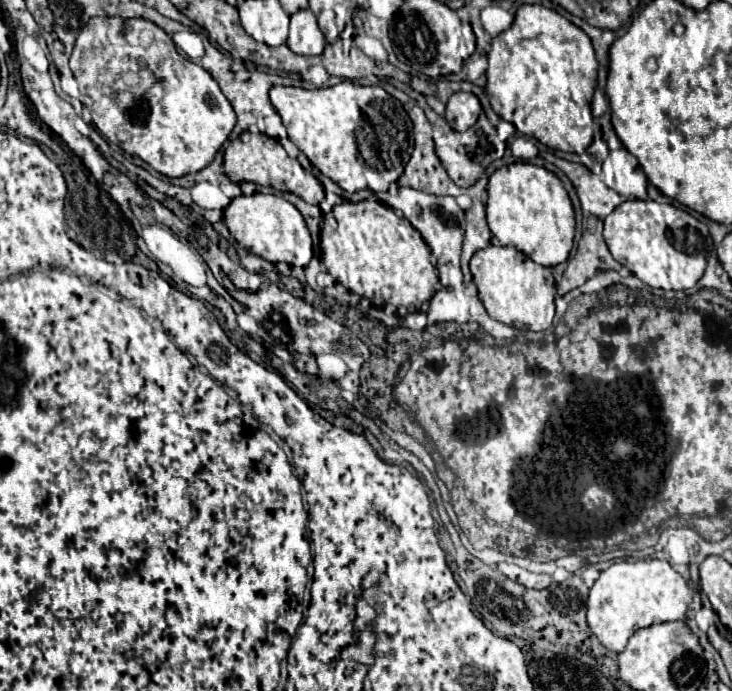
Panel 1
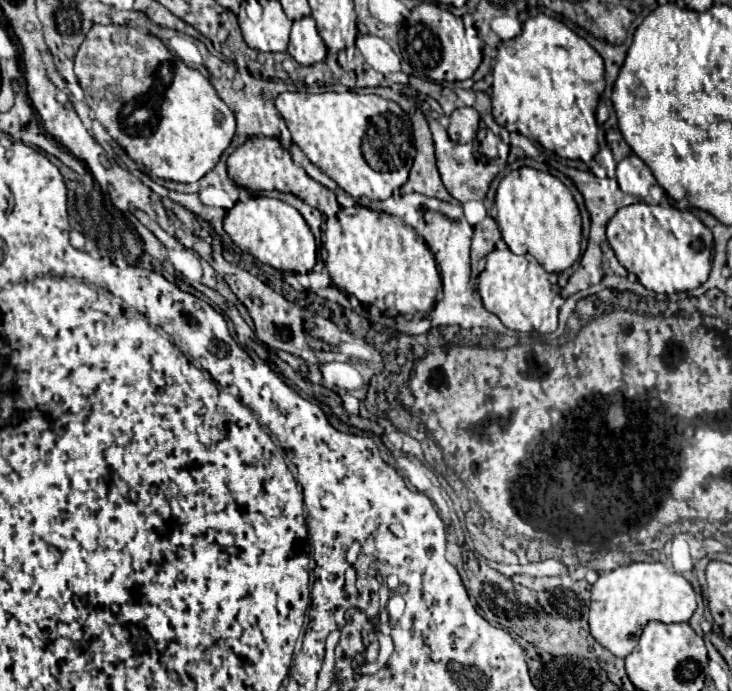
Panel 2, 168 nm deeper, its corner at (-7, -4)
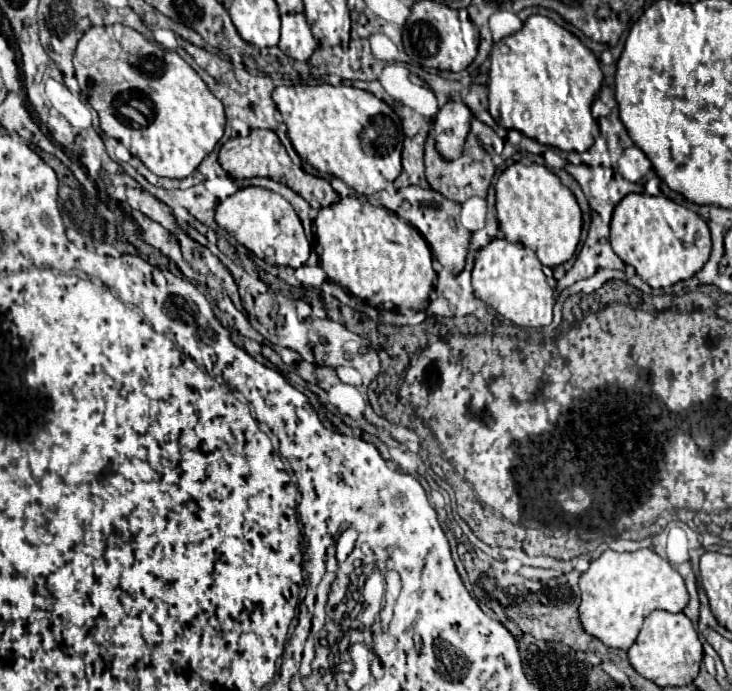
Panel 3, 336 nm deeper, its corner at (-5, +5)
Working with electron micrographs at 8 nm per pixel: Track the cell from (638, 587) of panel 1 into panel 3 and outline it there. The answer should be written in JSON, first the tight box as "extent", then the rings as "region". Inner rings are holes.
{"extent":[578,549,690,649],"region":[[[606,549],[598,559],[590,561],[578,585],[582,595],[578,613],[584,631],[614,649],[628,649],[634,643],[648,613],[656,609],[680,613],[690,599],[680,573],[652,549],[638,549],[634,553]]]}

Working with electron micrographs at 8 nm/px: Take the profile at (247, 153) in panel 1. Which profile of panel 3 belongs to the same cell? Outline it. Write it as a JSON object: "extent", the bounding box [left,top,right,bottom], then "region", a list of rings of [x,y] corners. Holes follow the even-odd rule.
{"extent":[218,129,340,209],"region":[[[254,129],[254,131],[250,131],[248,137],[232,137],[232,139],[228,139],[220,147],[220,151],[218,151],[218,163],[222,165],[222,169],[232,179],[268,177],[268,179],[274,179],[278,183],[284,183],[292,191],[296,191],[300,197],[304,197],[310,203],[310,207],[314,209],[329,207],[332,203],[340,200],[340,197],[333,190],[328,180],[320,179],[320,177],[312,177],[312,175],[304,173],[298,165],[294,165],[290,161],[284,145],[276,137],[276,133],[270,131],[270,129]]]}

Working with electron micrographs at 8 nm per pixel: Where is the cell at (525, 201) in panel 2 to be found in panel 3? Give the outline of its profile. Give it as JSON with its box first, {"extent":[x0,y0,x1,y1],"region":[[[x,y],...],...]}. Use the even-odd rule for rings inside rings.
{"extent":[496,161,582,269],"region":[[[518,161],[506,167],[496,183],[496,213],[506,239],[530,247],[542,265],[554,269],[574,257],[582,231],[582,213],[572,191],[562,187],[560,179],[544,165]]]}

